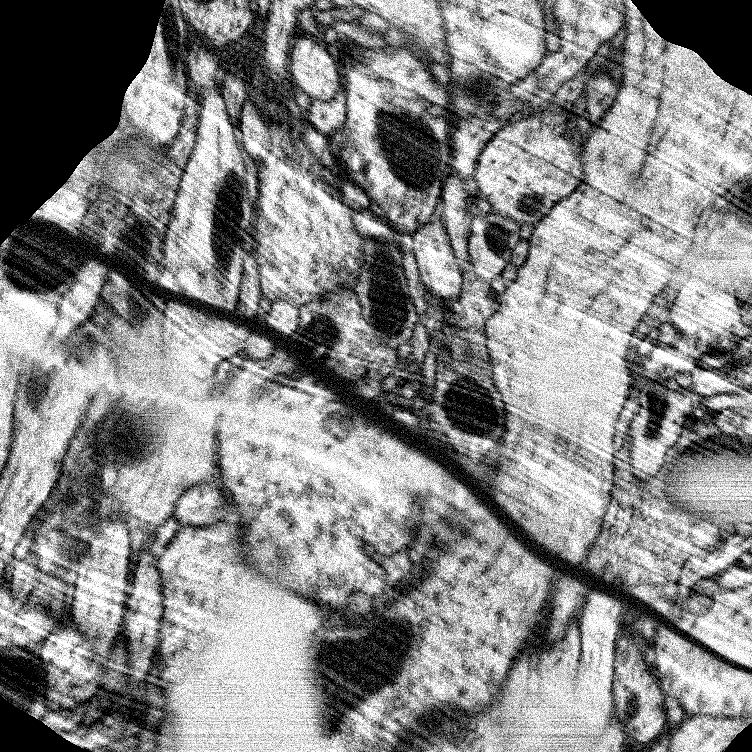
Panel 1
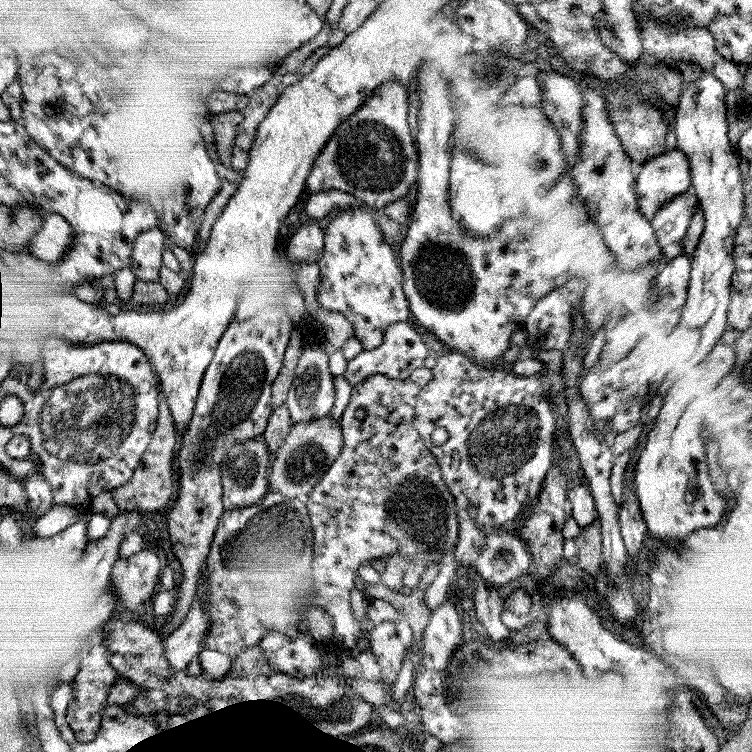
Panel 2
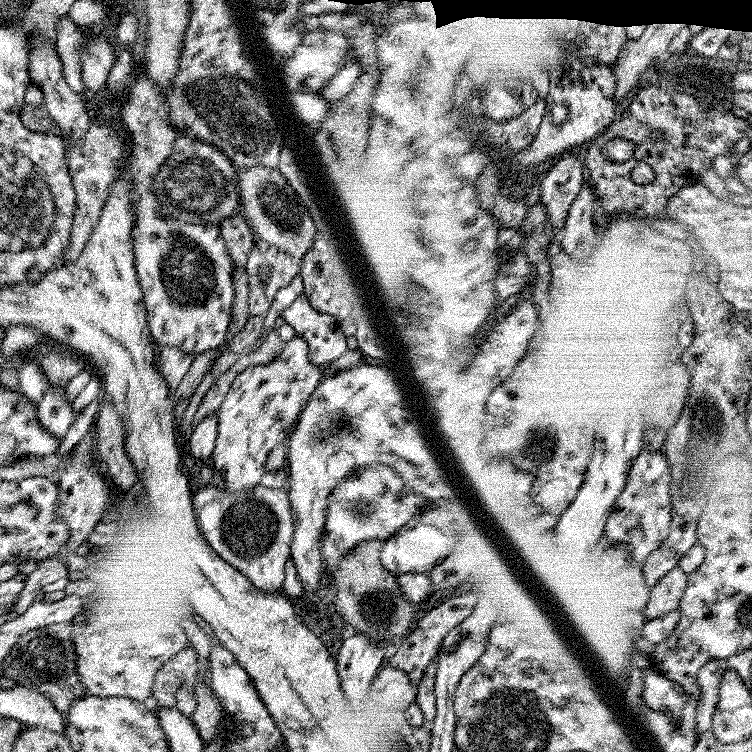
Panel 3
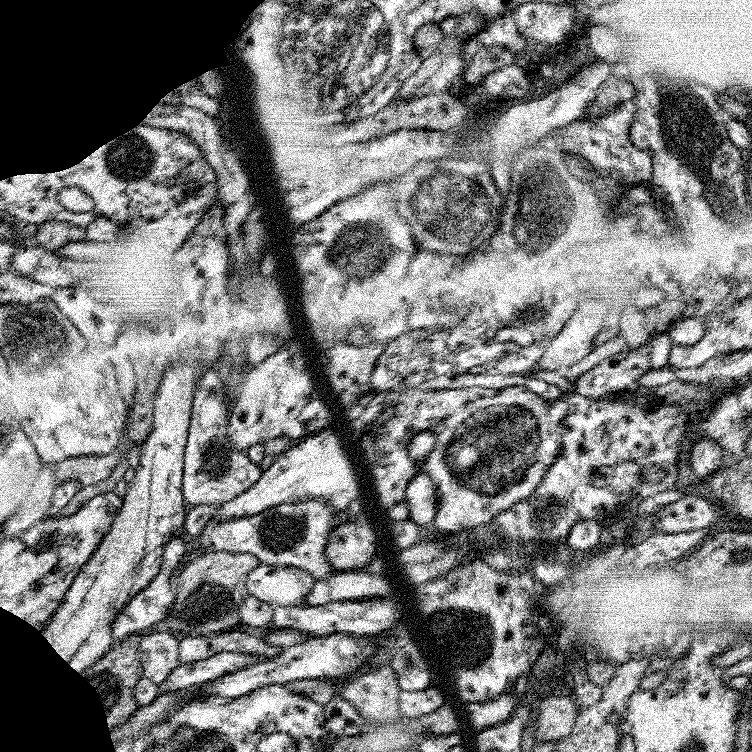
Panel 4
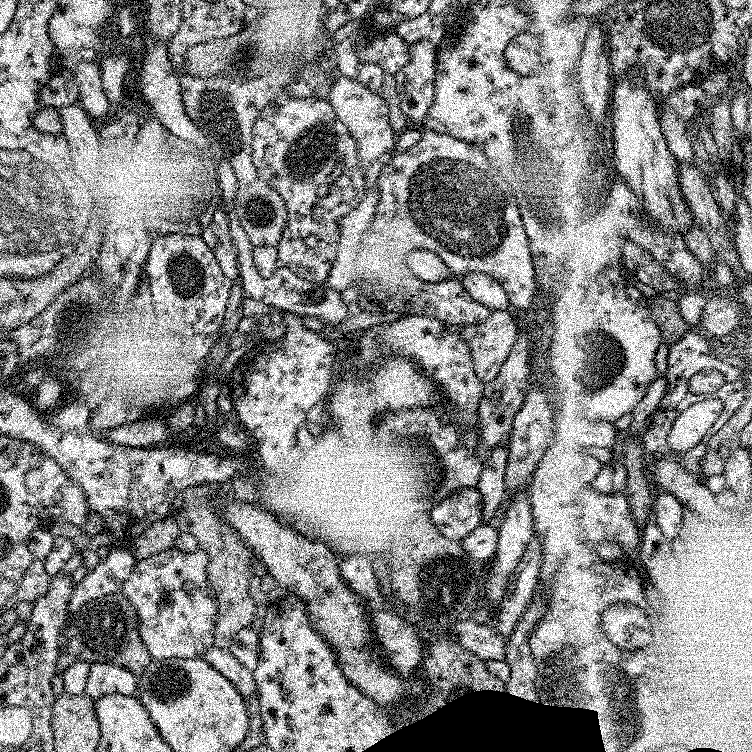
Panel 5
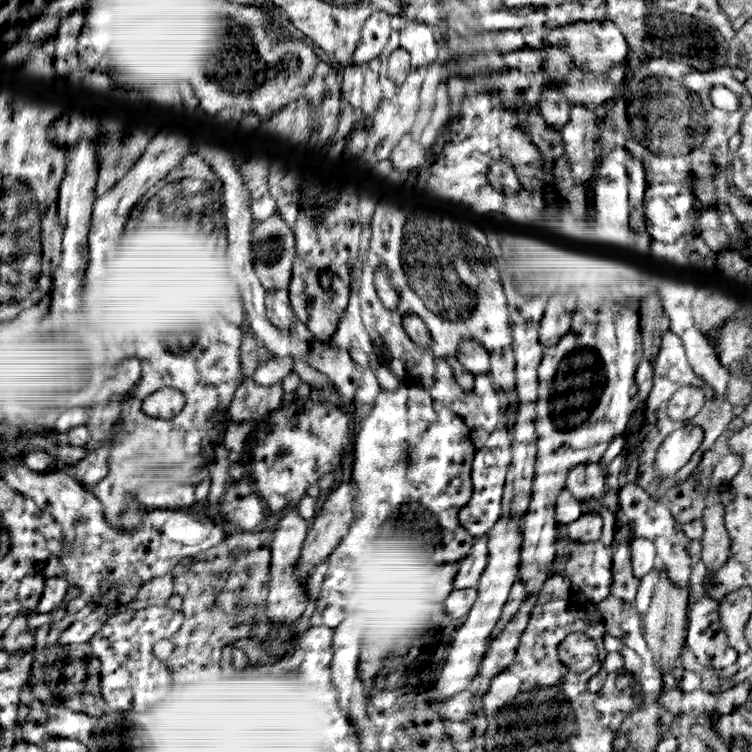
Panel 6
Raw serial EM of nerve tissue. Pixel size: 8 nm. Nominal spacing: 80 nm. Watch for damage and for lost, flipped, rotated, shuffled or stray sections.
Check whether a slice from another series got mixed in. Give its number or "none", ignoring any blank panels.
1

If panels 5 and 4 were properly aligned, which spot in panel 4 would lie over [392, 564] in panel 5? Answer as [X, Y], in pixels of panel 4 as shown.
[194, 567]

